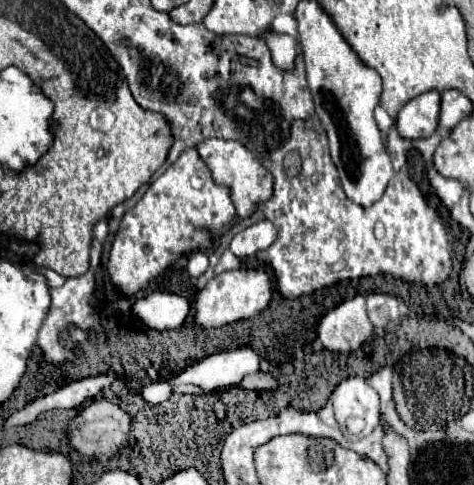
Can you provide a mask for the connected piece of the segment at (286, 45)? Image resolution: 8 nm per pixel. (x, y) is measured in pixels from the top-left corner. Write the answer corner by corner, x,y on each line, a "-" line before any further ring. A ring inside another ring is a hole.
265,33
263,39
267,41
267,47
271,51
271,59
275,63
275,67
283,69
283,71
291,71
295,67
295,57
297,57
297,41
289,35
281,35
281,33

